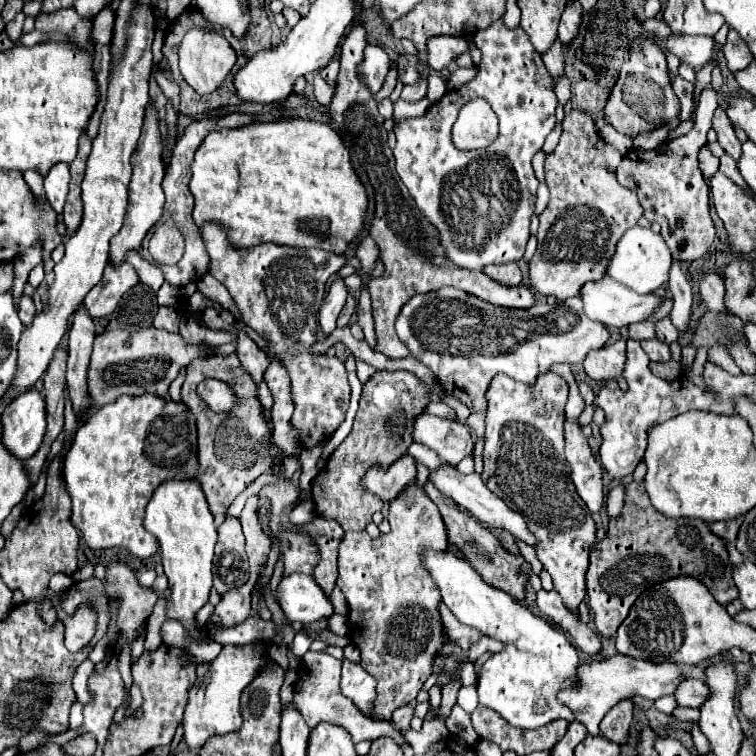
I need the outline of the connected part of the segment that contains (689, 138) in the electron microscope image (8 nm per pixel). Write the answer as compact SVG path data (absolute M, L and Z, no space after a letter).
M703 89L697 105L695 125L687 135L681 135L673 141L665 141L661 145L661 151L637 151L631 149L629 153L635 153L633 157L627 153L623 161L617 167L617 181L635 191L639 197L639 203L643 207L643 217L647 221L657 221L661 225L661 233L665 237L667 247L671 249L673 259L677 261L695 261L701 259L713 239L715 239L715 227L709 215L709 187L699 171L697 153L703 143L707 143L707 131L711 129L711 117L717 109L717 93L711 89Z

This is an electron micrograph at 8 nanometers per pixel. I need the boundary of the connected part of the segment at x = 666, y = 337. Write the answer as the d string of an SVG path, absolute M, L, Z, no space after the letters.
M669 317L661 319L657 325L655 325L655 337L661 341L661 343L675 343L677 337L679 337L679 331L673 327L673 323L669 323Z

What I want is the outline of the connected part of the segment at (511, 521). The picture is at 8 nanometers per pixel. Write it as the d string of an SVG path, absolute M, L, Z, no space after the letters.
M441 467L439 471L433 471L433 473L431 473L431 479L433 479L435 487L437 487L443 495L449 495L451 499L455 499L459 507L463 507L465 511L469 511L469 513L471 513L477 521L481 521L483 525L489 525L489 527L493 527L493 529L503 529L503 531L511 533L513 537L517 537L519 541L527 543L529 547L535 547L535 545L537 545L537 539L535 539L535 535L527 529L527 523L525 523L525 519L521 517L521 513L509 509L501 497L497 497L495 493L491 493L491 491L485 487L485 483L483 483L483 479L481 479L479 473L461 475L455 467Z

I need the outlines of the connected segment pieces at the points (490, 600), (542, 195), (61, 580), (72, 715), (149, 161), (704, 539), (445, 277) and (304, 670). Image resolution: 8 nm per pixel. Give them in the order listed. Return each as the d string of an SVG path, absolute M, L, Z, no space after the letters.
M427 551L425 567L441 589L443 603L463 625L475 627L505 645L501 653L493 653L481 665L481 677L477 679L479 703L521 729L539 729L555 719L573 721L575 713L557 699L559 691L577 683L577 649L563 631L533 615L509 593L485 583L469 563L453 557L449 551Z
M545 183L539 185L539 191L537 191L537 203L535 203L535 215L539 215L545 207L547 207L547 201L549 201L549 189L545 187Z
M57 573L57 575L53 575L53 577L51 577L49 589L51 589L51 591L55 591L59 597L63 597L63 595L65 595L65 591L67 591L73 583L75 583L75 581L73 581L73 577L63 575L63 573Z
M75 701L73 705L71 705L71 711L69 711L69 723L71 723L71 729L75 731L75 729L79 729L81 727L81 723L83 723L83 715L81 715L81 703L79 701Z
M149 107L145 113L145 123L143 123L143 133L141 139L131 155L131 167L133 167L133 177L129 183L129 205L125 213L125 221L121 231L111 239L111 251L109 251L109 265L119 267L127 261L129 251L141 249L141 241L147 235L147 231L161 219L163 213L163 203L165 195L161 189L161 181L165 177L165 167L161 163L161 133L157 127L157 115L153 115L153 109Z
M629 483L621 515L609 521L605 539L599 541L589 555L589 607L595 617L597 633L601 637L615 635L633 601L647 587L681 575L699 579L721 605L727 605L729 601L737 599L733 563L729 561L725 541L713 535L709 525L701 519L673 519L661 515L651 505L645 491L645 483Z
M353 25L349 35L345 37L341 45L341 71L337 75L337 87L331 99L329 113L339 129L341 135L347 135L347 143L351 151L361 151L361 165L365 167L369 181L375 189L375 219L371 225L371 237L379 245L379 261L383 263L385 271L381 277L369 281L369 293L371 293L371 305L373 305L373 319L375 319L375 333L377 333L377 351L391 357L391 359L403 359L409 357L409 349L395 333L395 319L401 313L403 305L417 293L429 293L439 291L443 287L457 287L469 295L479 297L481 301L493 303L497 307L507 309L529 309L535 303L535 293L525 287L505 287L493 279L489 279L483 271L469 271L453 265L443 247L439 231L435 225L431 225L417 205L413 203L413 197L403 187L403 183L397 179L393 153L387 145L387 131L383 127L383 119L377 111L377 105L373 101L371 91L361 83L357 75L357 65L363 61L363 49L367 47L365 41L365 29L361 25Z
M307 651L305 653L303 663L301 663L301 671L299 671L299 679L297 679L295 691L293 691L293 707L301 713L305 723L311 729L317 727L321 721L339 725L339 727L349 731L353 743L359 743L359 741L365 741L365 739L373 741L373 739L385 737L385 735L393 737L397 743L405 743L401 733L397 733L389 723L365 719L365 715L361 715L361 711L357 711L355 703L341 693L339 677L341 677L341 661L337 661L335 657L331 657L325 651L319 651L319 653L317 651Z

